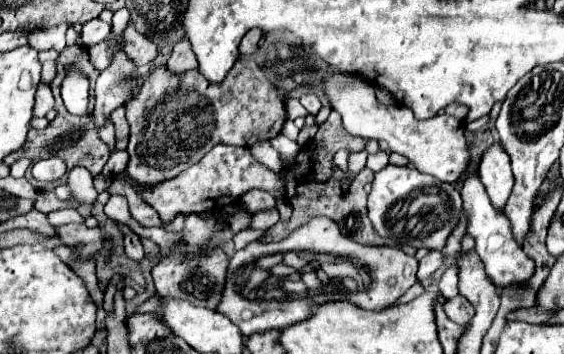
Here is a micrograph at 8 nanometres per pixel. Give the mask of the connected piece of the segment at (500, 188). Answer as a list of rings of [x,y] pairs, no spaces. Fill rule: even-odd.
[[[493,143],[485,149],[479,165],[479,177],[489,193],[493,207],[501,211],[513,187],[513,173],[511,159],[499,143]]]

